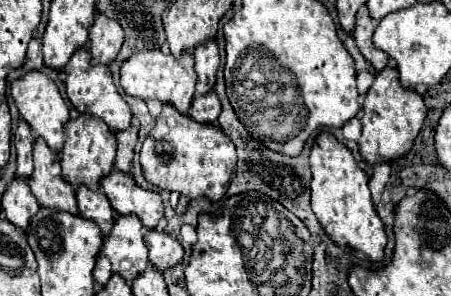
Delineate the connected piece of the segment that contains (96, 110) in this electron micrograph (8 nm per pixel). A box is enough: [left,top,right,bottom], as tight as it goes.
[63,49,131,133]

